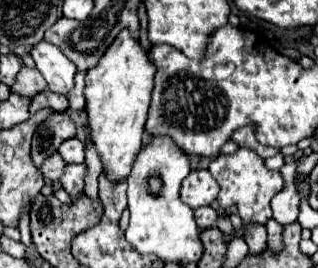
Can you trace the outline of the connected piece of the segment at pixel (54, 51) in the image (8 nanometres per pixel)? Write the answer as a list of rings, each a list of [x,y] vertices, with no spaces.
[[[41,41],[33,45],[31,57],[53,93],[71,91],[73,77],[75,77],[75,65],[59,51],[59,47],[55,47],[53,43]]]

